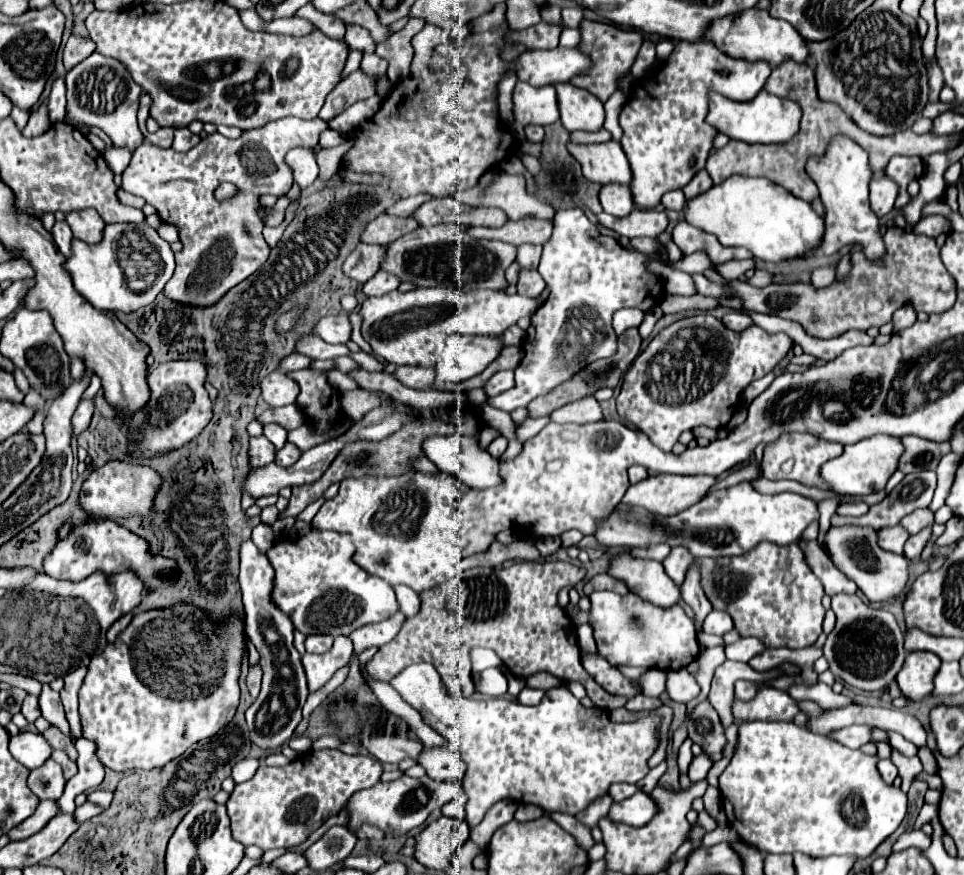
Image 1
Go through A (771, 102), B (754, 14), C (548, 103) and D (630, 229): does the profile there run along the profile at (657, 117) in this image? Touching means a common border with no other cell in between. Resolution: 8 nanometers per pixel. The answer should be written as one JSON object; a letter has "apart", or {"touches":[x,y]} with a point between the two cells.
{"A":{"touches":[727,98]},"B":{"touches":[738,58]},"C":"apart","D":{"touches":[646,208]}}

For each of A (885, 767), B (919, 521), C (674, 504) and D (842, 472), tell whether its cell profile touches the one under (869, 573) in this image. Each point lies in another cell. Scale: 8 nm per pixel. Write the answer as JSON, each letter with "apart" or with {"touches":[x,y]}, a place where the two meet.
{"A":"apart","B":"apart","C":"apart","D":"apart"}

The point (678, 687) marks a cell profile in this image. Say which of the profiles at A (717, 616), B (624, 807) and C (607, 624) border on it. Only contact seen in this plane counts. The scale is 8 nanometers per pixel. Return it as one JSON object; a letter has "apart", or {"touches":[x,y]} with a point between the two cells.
{"A":"apart","B":"apart","C":{"touches":[677,669]}}

